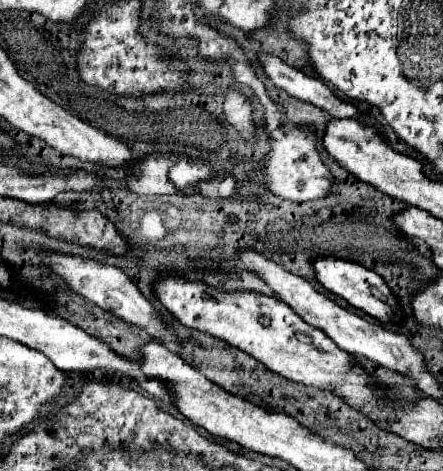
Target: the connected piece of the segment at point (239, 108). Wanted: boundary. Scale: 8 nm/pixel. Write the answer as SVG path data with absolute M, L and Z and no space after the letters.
M238 91L226 93L224 113L226 113L226 119L240 131L240 135L242 135L246 141L252 141L252 133L254 133L252 107L248 105L246 97L240 95Z

